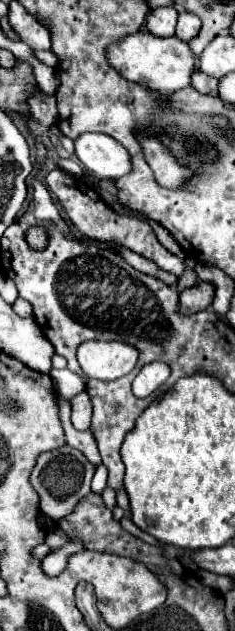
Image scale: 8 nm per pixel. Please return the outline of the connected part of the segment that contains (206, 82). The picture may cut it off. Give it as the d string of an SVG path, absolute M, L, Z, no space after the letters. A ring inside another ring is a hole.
M197 67L191 73L191 87L197 89L201 95L213 95L215 87L217 87L217 79L205 75L203 71L199 71Z

